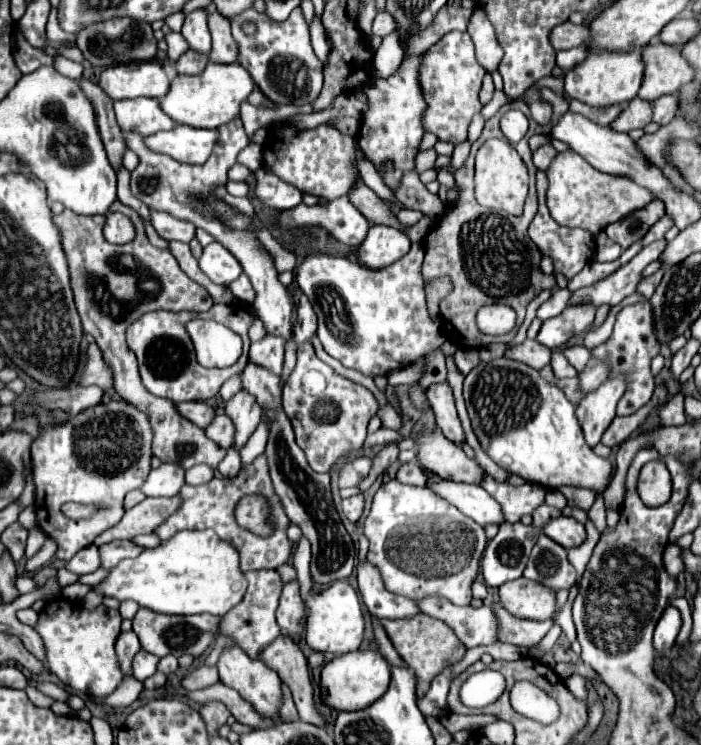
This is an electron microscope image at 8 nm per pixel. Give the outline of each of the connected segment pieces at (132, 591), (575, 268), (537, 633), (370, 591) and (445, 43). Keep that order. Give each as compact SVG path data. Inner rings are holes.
M182 530L152 550L144 550L136 558L122 560L112 568L110 576L96 586L104 596L134 600L140 606L162 614L214 614L224 616L236 606L248 588L248 580L240 570L238 550L222 540L214 530Z
M542 170L536 174L536 188L538 188L538 212L536 212L534 220L532 220L530 226L528 226L528 236L530 236L530 240L538 246L538 250L540 250L542 256L550 256L550 258L552 258L556 272L564 274L566 278L572 278L572 276L576 276L576 274L590 262L590 258L594 256L594 250L596 250L594 236L592 236L588 230L582 230L582 228L566 228L566 226L560 226L558 222L554 222L554 218L550 216L548 206L546 206L548 178L546 178L546 172L542 172Z
M498 602L494 604L494 612L498 614L498 620L500 620L500 634L498 634L500 642L508 642L514 646L530 648L538 644L554 624L551 619L546 622L536 622L536 620L514 618Z
M370 562L358 564L358 588L370 614L378 616L380 620L382 618L414 618L420 614L420 608L414 600L394 596L384 588L378 570Z
M448 32L434 46L430 46L420 64L420 88L426 100L426 112L422 116L424 132L432 132L438 140L458 144L466 140L468 124L474 112L482 110L478 92L482 88L482 78L486 70L478 64L474 56L474 42L470 34Z

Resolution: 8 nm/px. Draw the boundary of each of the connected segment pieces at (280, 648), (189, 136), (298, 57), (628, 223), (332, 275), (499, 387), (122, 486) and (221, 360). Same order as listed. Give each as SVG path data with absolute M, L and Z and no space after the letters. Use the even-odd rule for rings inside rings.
M272 642L258 654L258 658L276 670L280 680L290 688L300 720L324 726L324 718L314 704L314 690L308 678L308 662L302 656L304 654L298 646L286 646L286 642Z
M178 124L168 132L144 138L144 144L158 154L168 154L182 164L202 164L210 156L216 142L216 130L198 130Z
M254 8L236 14L232 20L232 36L240 46L240 64L250 72L258 88L276 104L304 106L318 98L322 90L322 62L312 50L308 24L302 16L302 10L296 8L288 20L274 22L266 14L256 12ZM252 20L258 28L254 36L242 32L242 22Z
M652 200L652 202L646 204L644 208L634 210L634 212L630 212L626 218L622 218L622 220L610 224L604 232L606 232L606 236L608 236L612 242L620 244L620 246L626 250L630 244L640 242L640 240L644 238L644 234L646 234L664 214L666 214L666 212L664 212L662 202Z
M412 244L412 250L404 258L382 268L380 272L366 270L342 256L324 254L310 254L304 258L302 264L298 264L296 280L310 302L314 302L314 310L318 314L318 338L332 358L340 360L346 368L354 368L366 376L376 378L410 366L420 356L434 352L442 342L446 342L442 324L438 320L434 322L426 310L424 280L420 274L422 258L422 246Z
M506 356L496 358L488 364L480 364L464 378L464 400L472 422L472 430L478 436L484 452L508 474L518 474L526 482L534 482L552 490L560 486L574 486L574 488L590 488L596 494L602 494L608 488L608 482L614 472L610 460L600 458L592 452L574 416L576 410L574 404L568 402L562 390L550 386L548 382L542 382L538 370L522 362L510 360Z
M124 400L98 404L72 420L48 424L44 434L34 440L34 504L40 508L36 518L38 526L58 542L58 552L54 558L70 560L78 550L90 546L96 536L120 522L124 516L122 502L126 492L140 488L150 472L150 442L152 430L146 422L146 414ZM66 502L100 502L100 512L84 520L72 520L62 512L62 504Z
M192 320L186 324L192 338L198 364L204 368L224 368L234 364L242 354L242 340L230 328L214 320Z

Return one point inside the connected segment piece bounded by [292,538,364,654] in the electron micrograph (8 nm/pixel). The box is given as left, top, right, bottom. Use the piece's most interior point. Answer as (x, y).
(334, 624)

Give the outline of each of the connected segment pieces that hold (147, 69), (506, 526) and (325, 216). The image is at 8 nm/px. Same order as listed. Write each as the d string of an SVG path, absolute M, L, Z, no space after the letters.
M130 62L110 66L100 74L98 86L112 98L162 98L170 86L170 80L158 62Z
M504 522L498 534L488 542L482 556L484 582L492 588L522 576L530 550L538 540L536 526L524 526L522 522Z
M336 198L326 206L306 206L300 204L292 210L286 210L278 216L282 228L312 228L320 226L330 232L338 242L360 248L368 234L368 220L352 206L348 198Z

